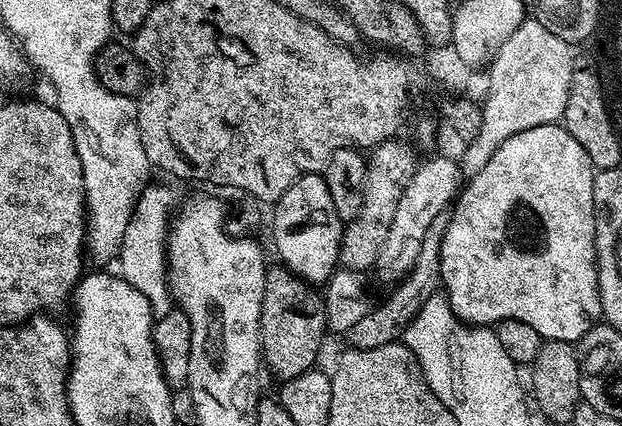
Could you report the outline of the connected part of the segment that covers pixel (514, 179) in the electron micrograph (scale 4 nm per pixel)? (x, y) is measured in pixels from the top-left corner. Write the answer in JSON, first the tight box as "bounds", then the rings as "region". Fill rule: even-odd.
{"bounds":[440,123,603,344],"region":[[[556,123],[532,126],[532,130],[520,130],[520,134],[512,134],[512,138],[507,138],[500,145],[500,150],[496,150],[496,154],[488,158],[484,170],[480,170],[480,174],[469,177],[465,181],[464,187],[458,192],[449,209],[446,233],[440,246],[440,284],[441,287],[446,287],[444,289],[446,301],[463,324],[497,326],[502,320],[515,320],[532,326],[532,330],[536,330],[536,334],[540,334],[543,341],[563,340],[574,344],[603,319],[598,285],[598,263],[594,249],[596,226],[594,225],[592,190],[595,171],[595,166],[588,158],[588,154],[584,154],[584,146],[580,146],[580,142],[576,142],[576,138],[568,134],[565,126]]]}

